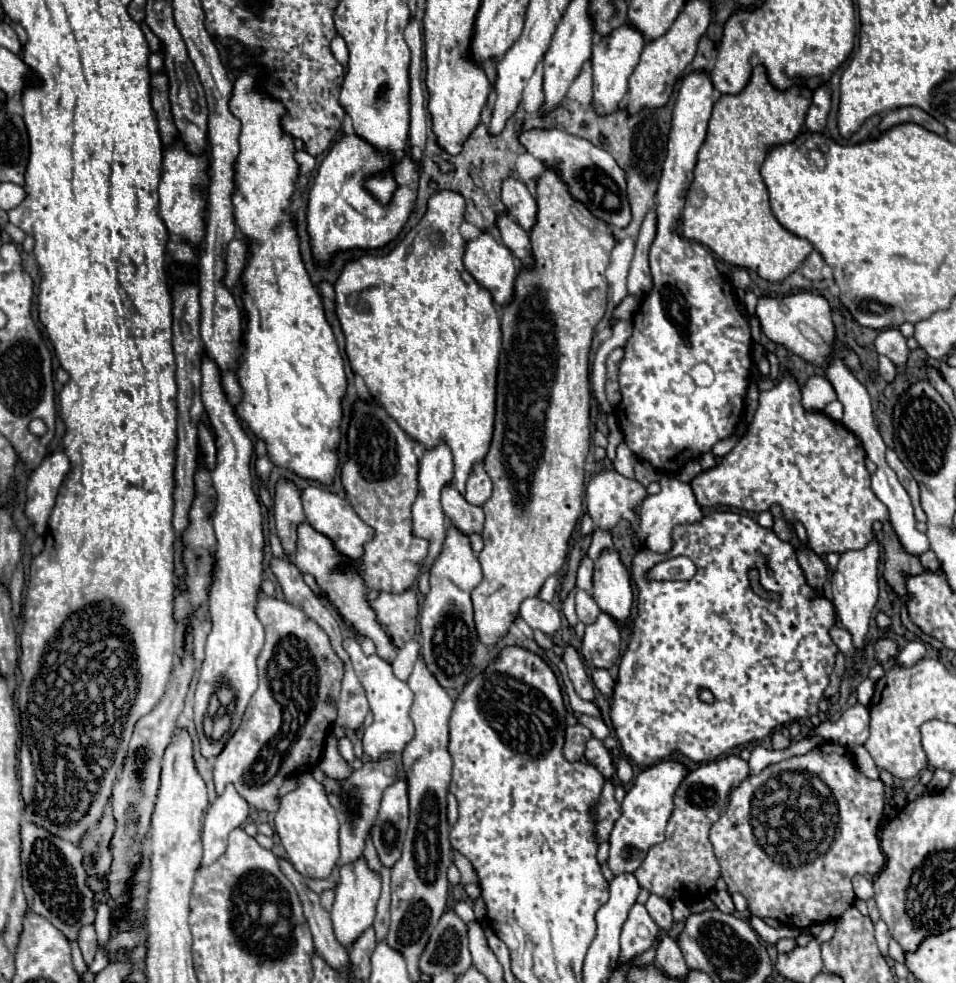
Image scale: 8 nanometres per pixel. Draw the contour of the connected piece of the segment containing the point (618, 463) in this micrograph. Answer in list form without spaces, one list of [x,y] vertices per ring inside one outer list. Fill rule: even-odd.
[[[620,442],[616,448],[616,460],[614,460],[616,472],[626,478],[634,478],[634,464],[636,462],[638,462],[638,458],[630,452],[630,448],[624,442]]]

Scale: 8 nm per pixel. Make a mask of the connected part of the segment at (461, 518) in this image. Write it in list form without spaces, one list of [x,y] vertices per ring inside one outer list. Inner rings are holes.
[[[450,484],[442,492],[442,512],[446,514],[448,526],[458,528],[464,536],[482,534],[484,512],[478,506],[466,504],[464,496]]]

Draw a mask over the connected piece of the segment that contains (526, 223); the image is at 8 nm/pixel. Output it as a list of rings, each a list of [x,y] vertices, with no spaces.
[[[508,178],[506,184],[502,184],[502,202],[508,214],[514,218],[514,222],[520,224],[526,232],[530,232],[532,226],[536,224],[538,208],[526,184],[516,178]]]

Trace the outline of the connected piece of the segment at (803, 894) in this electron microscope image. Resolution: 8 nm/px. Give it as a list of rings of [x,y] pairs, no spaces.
[[[822,742],[804,756],[792,756],[788,760],[766,766],[756,776],[750,774],[732,792],[732,798],[728,802],[726,812],[720,816],[720,820],[710,830],[710,842],[714,846],[718,864],[722,868],[722,878],[728,884],[730,894],[736,894],[736,892],[742,894],[748,900],[750,912],[758,918],[766,918],[766,916],[776,918],[776,920],[780,920],[782,924],[786,924],[790,928],[804,930],[804,928],[808,928],[810,924],[816,924],[816,922],[836,922],[842,916],[842,912],[846,912],[856,900],[854,890],[852,890],[852,878],[856,874],[876,876],[884,868],[886,856],[884,856],[884,852],[880,848],[880,840],[878,840],[878,828],[880,828],[882,814],[884,814],[884,782],[882,780],[870,780],[862,772],[858,772],[856,766],[854,766],[854,758],[852,758],[848,748],[844,748],[840,744],[834,744],[834,742]]]

